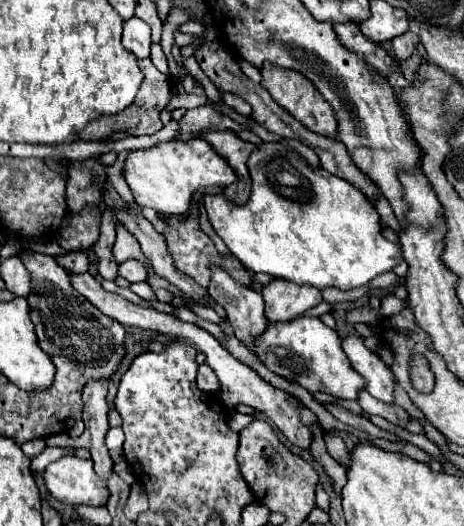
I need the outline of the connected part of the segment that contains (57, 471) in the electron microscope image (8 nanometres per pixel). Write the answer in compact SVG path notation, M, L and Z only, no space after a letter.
M75 455L51 463L45 469L45 485L65 505L103 507L111 495L107 481L95 473L93 461Z

